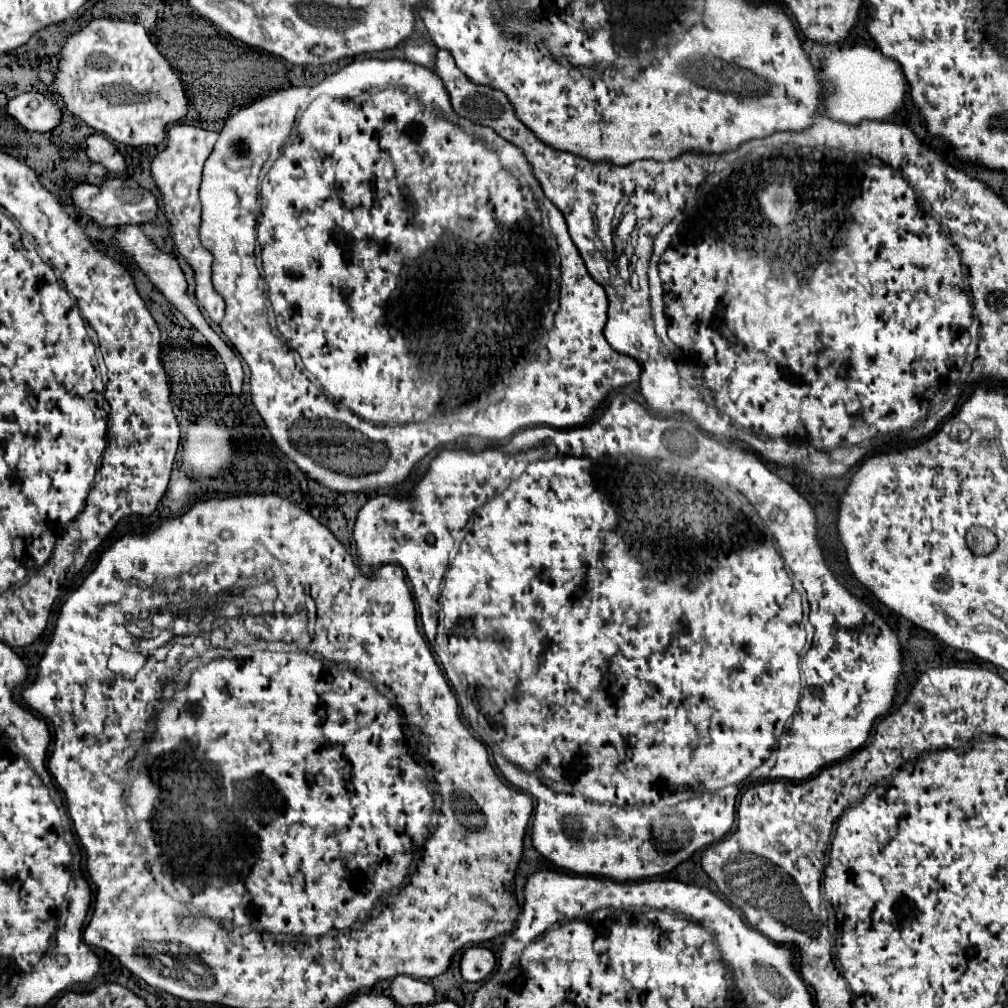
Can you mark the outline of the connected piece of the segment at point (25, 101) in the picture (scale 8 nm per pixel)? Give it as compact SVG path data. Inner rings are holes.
M26 92L12 98L6 112L28 132L48 132L56 128L62 118L62 104L48 100L42 94Z

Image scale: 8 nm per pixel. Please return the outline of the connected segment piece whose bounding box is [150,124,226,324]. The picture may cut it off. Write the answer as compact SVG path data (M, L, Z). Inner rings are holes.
M174 124L168 128L168 140L166 140L166 148L162 152L158 152L152 158L152 178L160 190L162 202L164 202L164 214L168 218L170 224L170 236L172 236L172 244L174 244L174 254L184 256L184 260L192 266L194 270L194 280L196 280L196 288L194 288L194 296L198 300L198 304L206 310L208 318L216 324L220 324L220 320L224 318L224 300L220 294L216 294L214 286L212 286L212 254L208 254L208 250L202 248L200 240L198 240L198 228L200 228L200 198L198 198L198 188L200 188L200 178L202 178L202 168L206 158L210 156L214 142L216 142L218 134L198 128L198 126L190 126L190 124Z

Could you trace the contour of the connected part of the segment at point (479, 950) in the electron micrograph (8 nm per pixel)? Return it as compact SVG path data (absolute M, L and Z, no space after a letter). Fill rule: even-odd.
M470 946L462 952L460 958L460 974L466 982L484 980L496 966L494 954L484 946Z

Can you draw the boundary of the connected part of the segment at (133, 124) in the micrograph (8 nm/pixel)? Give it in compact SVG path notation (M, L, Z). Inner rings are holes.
M98 18L66 38L58 56L58 70L52 80L52 92L68 112L78 116L90 128L106 134L118 144L126 146L156 146L164 140L164 128L186 116L188 100L184 86L170 64L156 50L146 30L136 22Z

